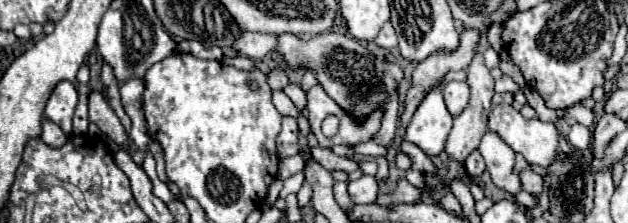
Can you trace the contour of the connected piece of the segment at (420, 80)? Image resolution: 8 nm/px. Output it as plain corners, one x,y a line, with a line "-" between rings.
458,27
458,35
460,35
460,45
456,49
430,53
424,61
420,61
416,65
414,75
412,75
412,87
408,89
408,93
404,97
404,111
400,115
402,127
408,125
418,103
422,101
424,93
428,89
436,87
444,73
460,71
460,69
466,69
470,65
470,61
474,57
476,41
480,41
480,33
476,33
476,29

